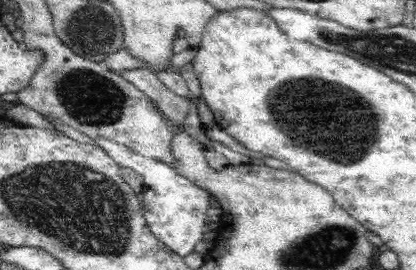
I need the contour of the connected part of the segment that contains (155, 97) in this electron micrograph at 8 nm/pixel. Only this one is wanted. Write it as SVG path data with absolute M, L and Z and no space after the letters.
M140 69L121 72L119 75L148 98L165 121L172 121L178 125L186 122L190 102L168 90L156 76Z

